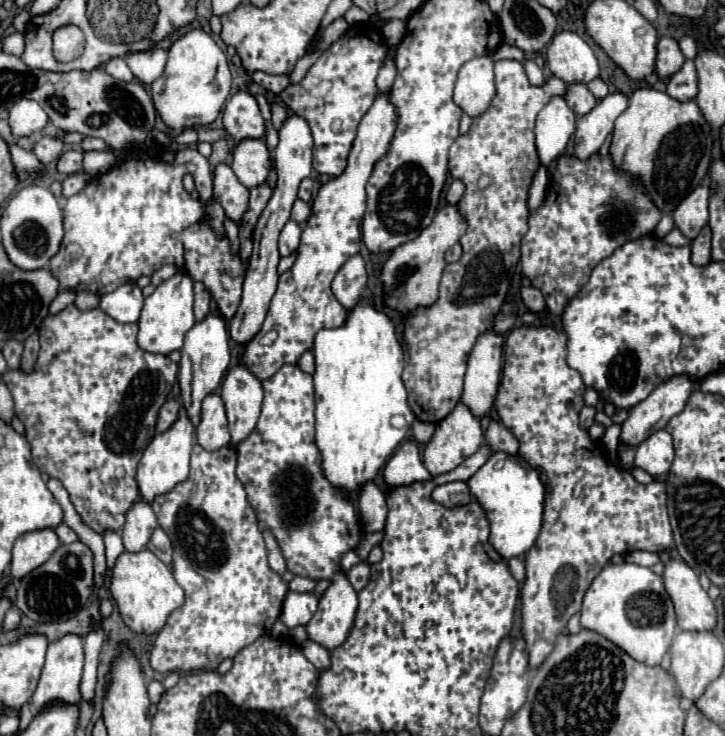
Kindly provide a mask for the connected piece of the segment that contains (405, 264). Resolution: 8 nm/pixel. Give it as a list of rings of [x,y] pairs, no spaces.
[[[447,204],[441,208],[433,222],[415,238],[405,242],[403,246],[395,248],[391,258],[385,262],[383,272],[381,272],[381,282],[383,282],[383,298],[385,304],[391,308],[399,308],[403,314],[411,314],[419,306],[431,306],[437,300],[437,286],[445,268],[445,252],[459,242],[459,238],[465,234],[467,224],[465,218],[461,216],[459,208],[455,204]]]

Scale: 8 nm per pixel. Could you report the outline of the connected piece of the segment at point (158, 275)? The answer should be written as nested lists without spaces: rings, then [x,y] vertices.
[[[165,266],[165,268],[159,268],[159,270],[151,276],[151,284],[153,284],[153,286],[159,286],[159,284],[161,284],[161,282],[165,282],[167,278],[171,278],[175,272],[177,272],[177,268],[175,268],[175,266]]]

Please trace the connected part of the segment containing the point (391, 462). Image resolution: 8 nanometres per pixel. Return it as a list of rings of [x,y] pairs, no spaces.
[[[401,442],[383,468],[383,482],[387,486],[387,492],[401,486],[409,486],[417,480],[431,480],[431,474],[425,470],[419,458],[417,444]]]

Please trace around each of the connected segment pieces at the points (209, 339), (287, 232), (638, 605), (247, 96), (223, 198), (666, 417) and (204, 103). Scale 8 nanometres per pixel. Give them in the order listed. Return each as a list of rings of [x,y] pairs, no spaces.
[[[209,312],[205,320],[195,322],[195,326],[185,334],[185,346],[181,348],[181,362],[179,362],[181,402],[187,408],[187,414],[195,426],[199,424],[203,398],[221,384],[227,372],[227,366],[229,366],[229,338],[225,330],[225,320]]]
[[[289,220],[285,224],[285,228],[281,230],[281,236],[279,236],[279,254],[281,256],[293,254],[299,246],[299,238],[301,238],[301,226],[297,222]]]
[[[629,562],[607,564],[597,574],[583,598],[581,626],[609,638],[637,662],[649,666],[661,664],[677,632],[675,610],[663,588],[661,576],[657,576],[651,568]]]
[[[247,90],[235,92],[231,100],[225,104],[223,124],[235,142],[241,142],[243,138],[265,136],[265,122],[263,122],[259,104],[255,96]]]
[[[219,164],[213,178],[213,198],[223,206],[225,216],[231,218],[237,226],[249,208],[249,188],[245,188],[229,164]]]
[[[671,376],[665,384],[659,384],[641,404],[631,408],[621,426],[621,442],[637,446],[655,430],[663,430],[685,408],[693,388],[695,380],[689,380],[689,376]]]
[[[193,28],[177,38],[167,50],[167,66],[163,74],[151,84],[151,98],[157,108],[157,114],[171,130],[183,130],[191,126],[211,124],[231,90],[231,72],[227,66],[227,58],[217,42],[203,32],[201,28]]]

